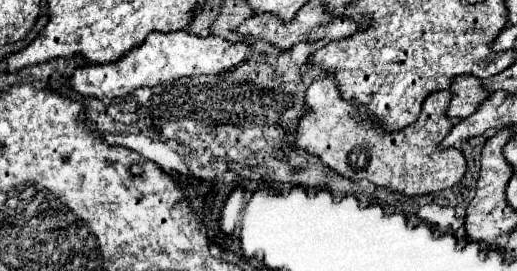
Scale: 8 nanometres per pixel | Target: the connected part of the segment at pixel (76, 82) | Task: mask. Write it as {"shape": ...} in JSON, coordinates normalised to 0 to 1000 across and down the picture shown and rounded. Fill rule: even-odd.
{"shape":[[[364,114],[337,122],[290,122],[271,181],[251,188],[240,218],[217,240],[162,240],[143,255],[143,269],[128,292],[128,314],[155,343],[159,358],[186,358],[201,387],[209,387],[224,358],[251,351],[271,321],[302,321],[329,306],[348,284],[379,284],[379,277],[410,277],[433,269],[456,247],[464,225],[476,225],[484,181],[472,159],[445,159],[429,137],[383,137]]]}

